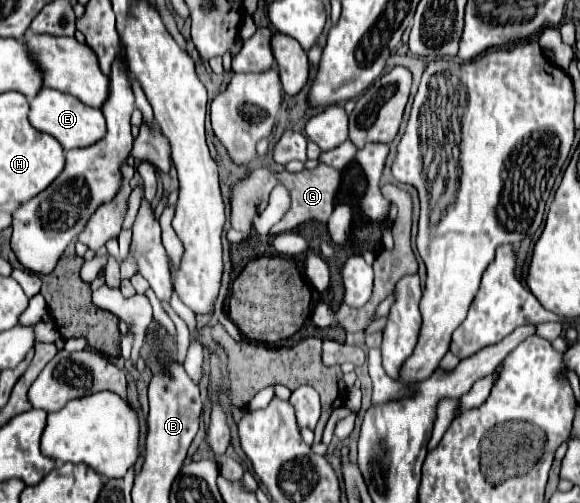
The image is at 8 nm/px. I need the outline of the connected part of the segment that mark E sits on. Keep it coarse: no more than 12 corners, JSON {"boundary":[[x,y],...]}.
{"boundary":[[41,87],[29,123],[65,151],[105,133],[103,113]]}

